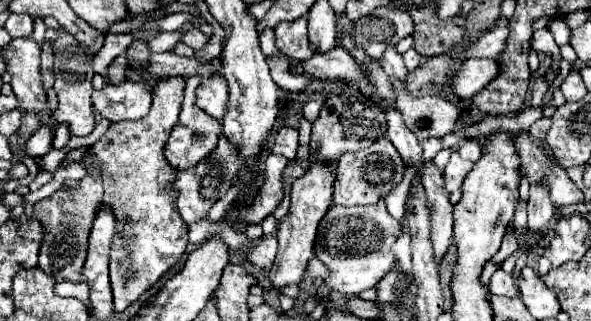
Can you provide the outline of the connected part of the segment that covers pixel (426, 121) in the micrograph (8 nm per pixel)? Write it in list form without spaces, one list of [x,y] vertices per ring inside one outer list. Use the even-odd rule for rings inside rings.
[[[402,88],[396,90],[398,108],[404,116],[408,128],[416,134],[418,140],[432,136],[446,136],[454,130],[460,120],[460,110],[442,96],[434,98],[412,98]]]

